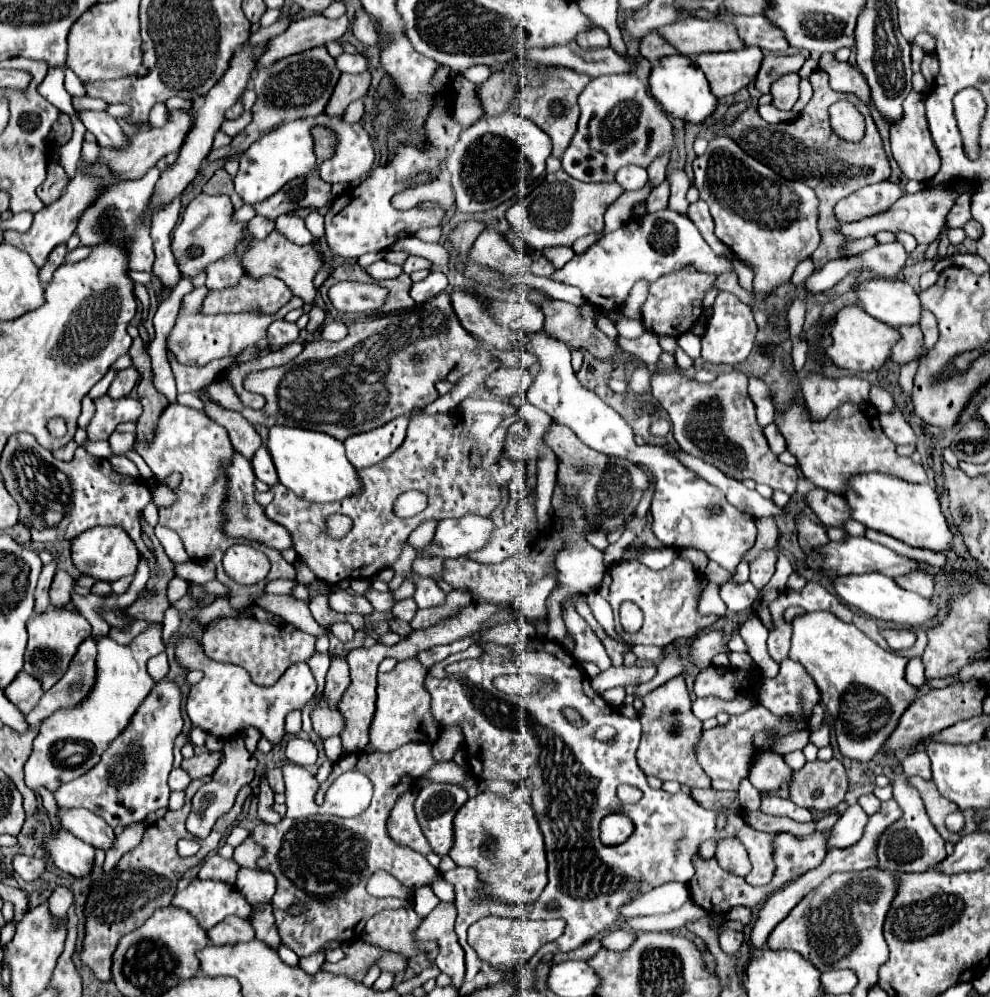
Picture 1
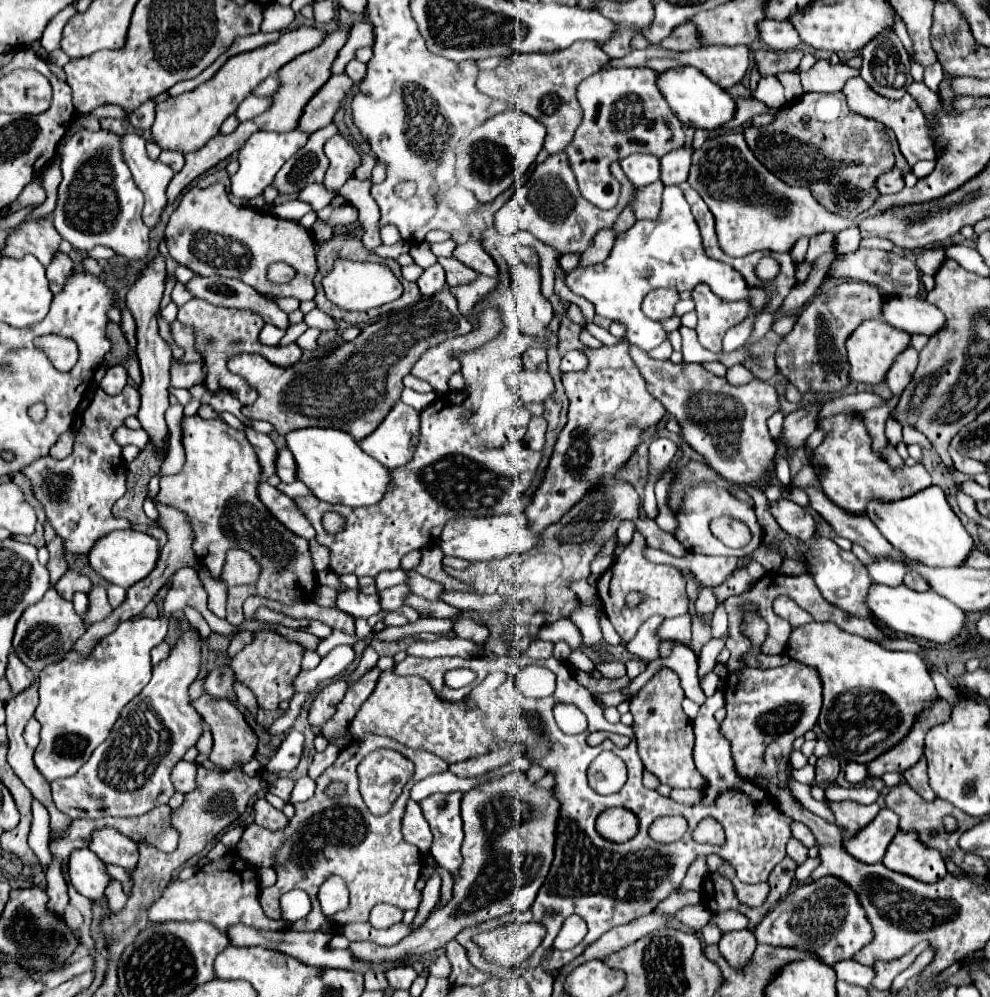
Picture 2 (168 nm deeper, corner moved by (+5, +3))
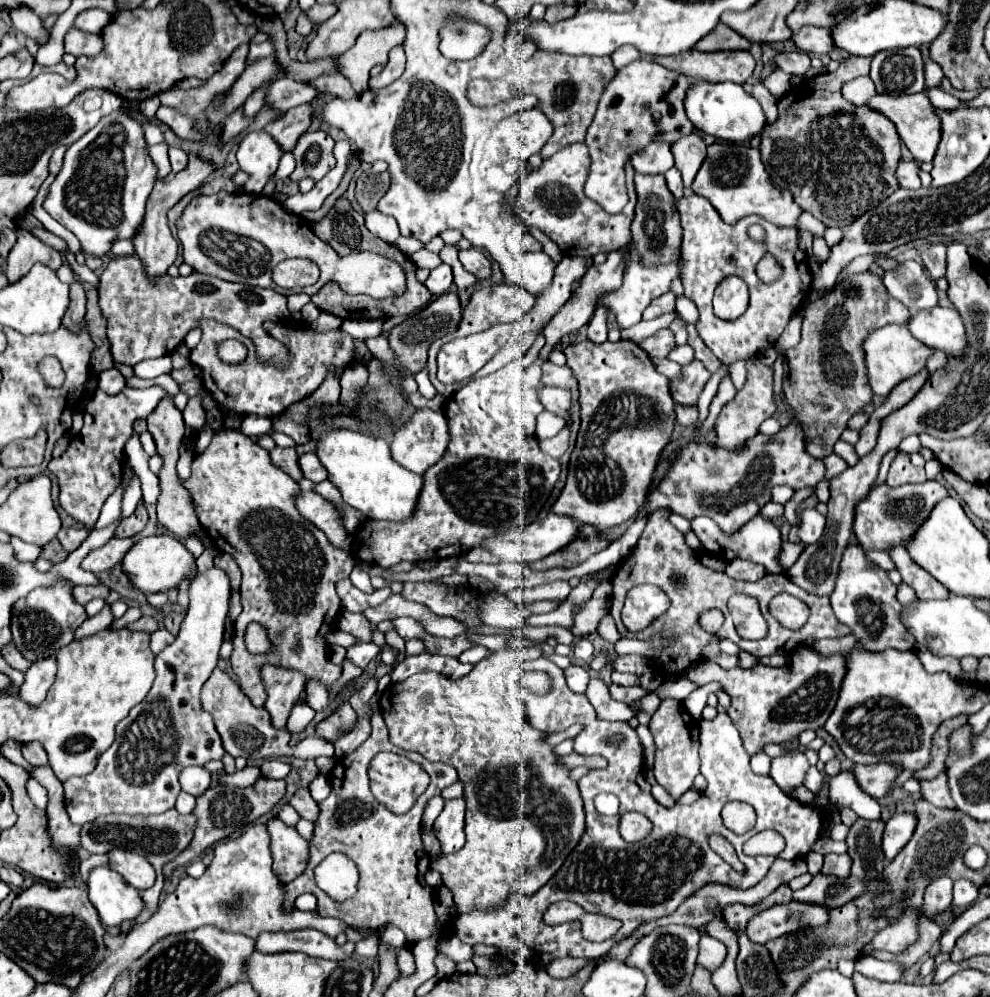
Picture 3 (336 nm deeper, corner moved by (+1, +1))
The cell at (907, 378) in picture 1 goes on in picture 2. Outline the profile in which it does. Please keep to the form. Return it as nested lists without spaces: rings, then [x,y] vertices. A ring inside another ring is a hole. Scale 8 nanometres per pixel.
[[[893,396],[890,400],[884,400],[882,406],[862,413],[862,419],[872,438],[872,449],[878,454],[881,454],[883,449],[888,445],[888,440],[885,435],[885,423],[898,401],[899,396]]]

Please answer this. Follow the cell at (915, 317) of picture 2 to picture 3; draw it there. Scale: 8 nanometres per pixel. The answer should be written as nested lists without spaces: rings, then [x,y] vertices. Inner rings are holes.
[[[936,306],[936,310],[920,310],[912,316],[912,322],[908,322],[908,330],[928,348],[940,350],[958,360],[966,358],[968,334],[954,308]]]

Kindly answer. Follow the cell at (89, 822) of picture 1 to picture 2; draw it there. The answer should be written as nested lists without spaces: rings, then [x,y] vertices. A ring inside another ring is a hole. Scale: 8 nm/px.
[[[96,828],[90,836],[88,848],[106,864],[118,864],[124,870],[136,866],[138,848],[132,840],[116,832],[114,828]]]

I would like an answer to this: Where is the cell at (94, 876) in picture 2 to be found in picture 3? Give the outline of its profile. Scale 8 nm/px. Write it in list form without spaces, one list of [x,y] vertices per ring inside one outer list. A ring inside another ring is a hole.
[[[108,866],[90,872],[88,890],[90,902],[108,928],[120,928],[122,922],[134,922],[146,906],[140,890],[128,886],[128,882]]]

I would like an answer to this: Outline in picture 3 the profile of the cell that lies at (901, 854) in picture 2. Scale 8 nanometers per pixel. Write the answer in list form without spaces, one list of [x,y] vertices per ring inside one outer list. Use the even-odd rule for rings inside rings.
[[[936,878],[932,886],[928,886],[924,894],[924,916],[934,918],[942,914],[952,904],[952,880],[950,878]]]

